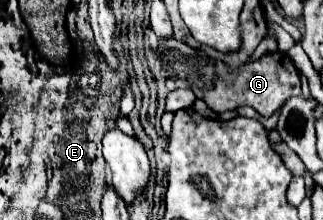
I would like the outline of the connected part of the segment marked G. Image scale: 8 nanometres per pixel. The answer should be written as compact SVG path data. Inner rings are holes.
M171 37L171 39L161 39L161 61L163 61L163 69L177 83L177 87L193 89L197 99L203 99L217 113L225 113L225 111L233 111L241 105L249 105L255 111L259 111L261 117L267 119L291 95L301 93L299 71L295 69L289 55L285 55L281 51L267 53L255 63L247 63L239 69L231 69L223 61L209 59L209 55L205 55L203 51L193 49Z

